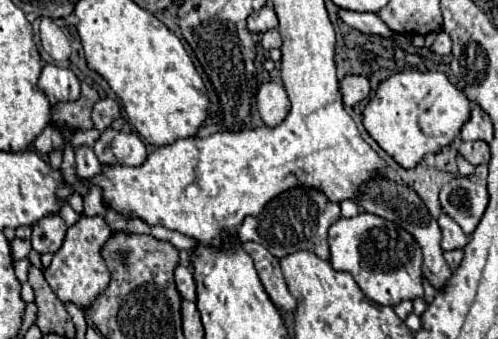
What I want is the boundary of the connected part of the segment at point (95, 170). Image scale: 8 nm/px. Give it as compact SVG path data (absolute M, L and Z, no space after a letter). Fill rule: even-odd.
M85 144L75 148L75 160L77 160L77 176L79 178L91 178L91 176L99 174L99 170L101 170L101 164L99 164L97 156Z

